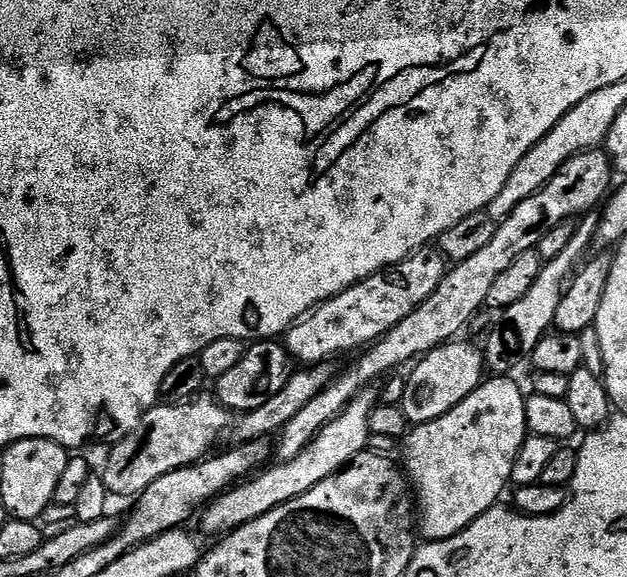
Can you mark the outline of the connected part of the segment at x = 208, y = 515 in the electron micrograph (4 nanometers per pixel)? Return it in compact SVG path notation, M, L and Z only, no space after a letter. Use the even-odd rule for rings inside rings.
M361 390L345 406L343 413L339 413L339 417L335 417L330 423L323 425L323 429L319 429L319 433L305 446L303 453L266 466L256 477L234 486L213 499L200 512L202 529L209 535L218 534L217 536L233 531L253 519L263 517L263 513L271 513L271 509L295 497L303 497L303 493L315 489L319 481L327 481L327 477L348 467L355 457L359 457L359 453L363 453L370 446L371 413L378 402L379 395L376 390Z

